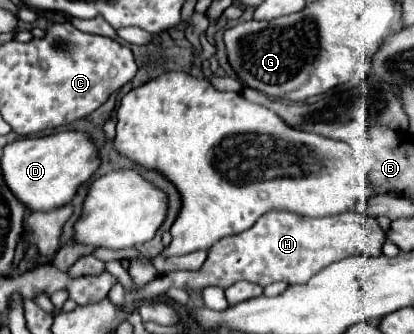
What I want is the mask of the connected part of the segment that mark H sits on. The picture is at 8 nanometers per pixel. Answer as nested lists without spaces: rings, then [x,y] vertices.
[[[271,209],[257,219],[257,223],[237,235],[221,239],[215,247],[209,249],[207,261],[201,271],[173,271],[159,275],[147,287],[137,293],[131,293],[133,301],[155,299],[171,287],[209,287],[217,285],[227,289],[235,281],[251,281],[261,287],[267,287],[275,281],[285,281],[289,285],[307,283],[323,267],[341,261],[353,255],[377,257],[385,241],[385,231],[377,221],[361,211],[347,211],[341,215],[329,217],[303,217],[291,211]]]

